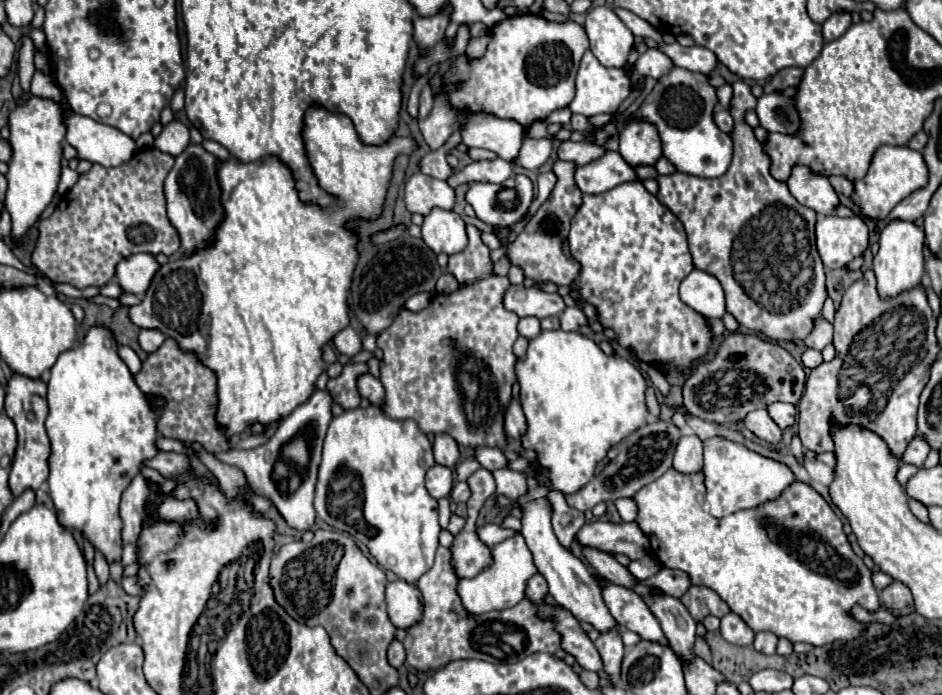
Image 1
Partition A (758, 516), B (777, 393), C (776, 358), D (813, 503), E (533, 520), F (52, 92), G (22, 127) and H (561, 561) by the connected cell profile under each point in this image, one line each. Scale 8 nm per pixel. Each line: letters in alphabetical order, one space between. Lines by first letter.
A D
B C
E H
F
G

